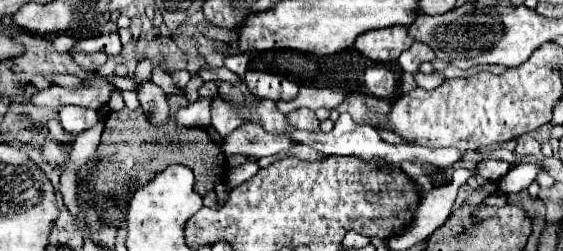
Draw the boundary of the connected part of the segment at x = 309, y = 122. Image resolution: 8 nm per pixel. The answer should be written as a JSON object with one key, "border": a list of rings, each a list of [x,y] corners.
{"border":[[[297,109],[293,113],[287,115],[287,121],[297,127],[297,129],[303,129],[303,131],[311,131],[311,133],[319,133],[319,121],[315,117],[315,113],[311,109]]]}

